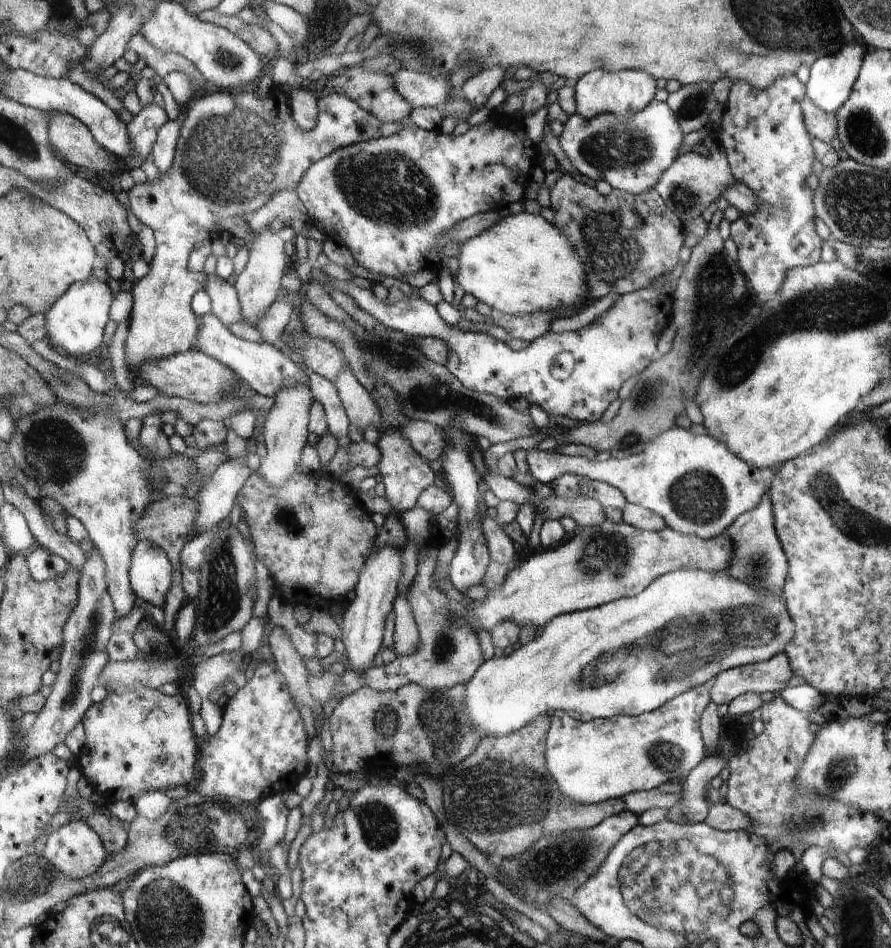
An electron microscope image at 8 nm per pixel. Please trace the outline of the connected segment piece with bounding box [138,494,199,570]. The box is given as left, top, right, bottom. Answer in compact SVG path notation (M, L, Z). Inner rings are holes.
M182 494L162 497L146 511L146 516L142 518L142 522L138 526L138 534L140 534L141 540L152 540L167 550L170 558L173 559L175 570L182 570L184 566L180 561L180 553L184 550L186 543L199 534L196 530L196 518L198 518L198 500L196 497L188 498Z

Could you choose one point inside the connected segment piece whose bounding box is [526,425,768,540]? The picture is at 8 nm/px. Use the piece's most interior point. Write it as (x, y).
(694, 483)

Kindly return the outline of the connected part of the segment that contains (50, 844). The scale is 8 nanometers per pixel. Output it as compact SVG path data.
M88 818L59 821L47 838L44 855L58 870L62 870L64 874L68 874L74 880L94 876L109 860L106 842L95 828L90 826Z

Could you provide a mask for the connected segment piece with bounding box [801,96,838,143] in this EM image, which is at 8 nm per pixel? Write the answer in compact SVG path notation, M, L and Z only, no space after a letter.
M807 96L802 100L802 114L805 114L805 123L812 138L830 143L837 135L838 123L832 111L822 110Z

